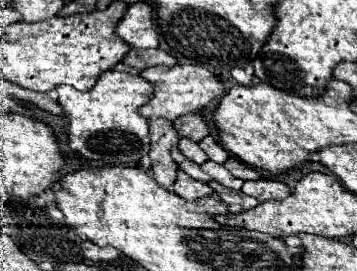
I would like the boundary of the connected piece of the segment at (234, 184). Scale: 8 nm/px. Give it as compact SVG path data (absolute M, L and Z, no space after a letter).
M207 160L201 168L203 168L203 172L207 172L213 180L217 180L217 182L219 182L221 186L225 186L225 188L231 188L231 190L241 190L241 186L243 186L243 180L239 180L239 178L231 176L231 172L229 172L225 166L217 164L217 162Z

